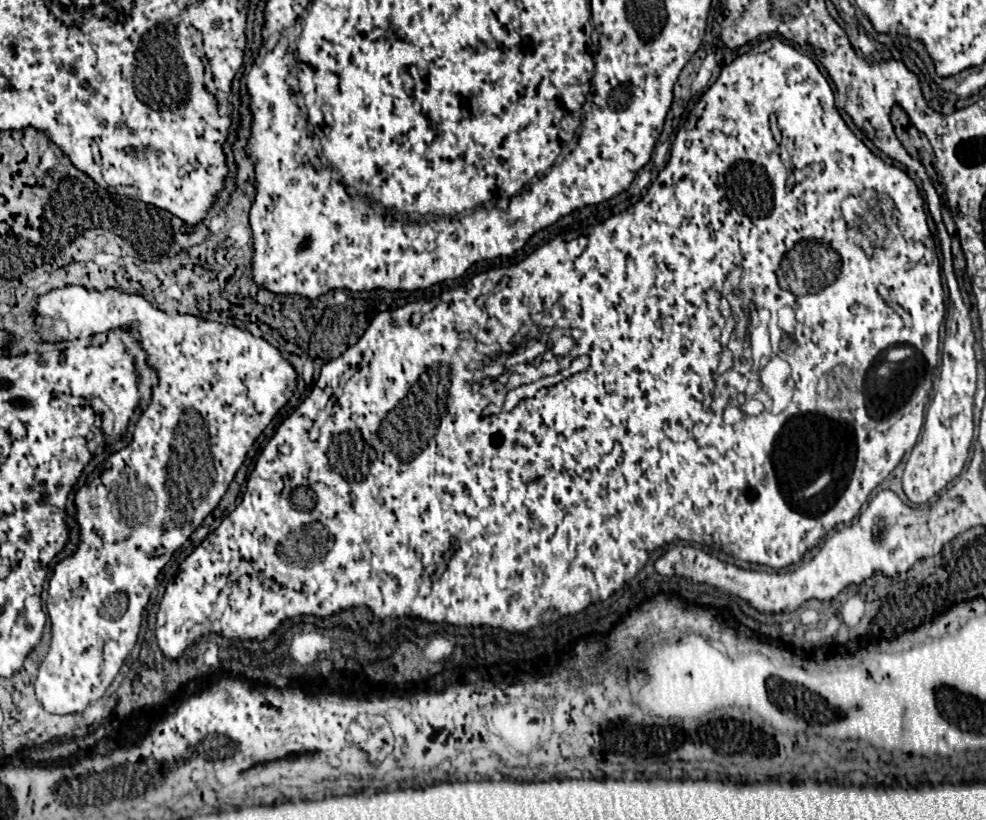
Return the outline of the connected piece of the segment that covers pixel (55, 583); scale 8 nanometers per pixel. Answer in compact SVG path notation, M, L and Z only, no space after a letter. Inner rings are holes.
M62 287L62 289L52 289L50 293L38 297L38 307L36 307L36 329L40 337L88 337L94 333L106 333L110 329L116 327L124 327L128 329L132 323L140 323L140 347L148 353L150 365L158 369L160 373L160 381L156 385L156 389L152 389L152 401L148 405L148 409L142 413L142 417L136 423L134 435L132 435L132 443L128 447L124 447L122 451L110 455L110 459L102 465L102 471L98 477L90 479L78 493L76 493L76 519L80 523L80 547L78 551L60 561L54 569L54 575L50 579L50 587L48 587L48 599L46 599L46 607L48 607L48 615L52 621L52 643L50 643L50 651L44 657L38 677L36 677L36 699L44 705L44 709L48 713L80 713L84 711L90 703L98 701L106 689L110 687L110 683L114 681L114 677L118 675L124 659L130 655L130 651L136 645L138 639L138 631L140 631L140 623L142 623L142 611L146 607L146 603L150 601L150 593L158 583L158 575L164 569L164 565L170 561L170 557L174 555L176 549L182 547L182 543L188 541L188 537L202 525L202 521L214 511L214 507L220 503L222 495L226 493L230 481L234 479L236 471L242 467L250 447L254 445L254 441L258 439L258 435L268 427L268 423L274 419L274 415L290 401L290 397L296 391L298 385L298 375L294 371L294 367L282 357L282 353L272 347L268 341L254 337L250 331L242 331L234 325L222 325L222 323L214 323L214 321L202 321L196 319L194 315L168 315L162 313L158 307L154 307L152 303L148 303L144 297L140 295L126 295L126 293L118 293L116 289L106 289L106 291L86 291L84 287Z

